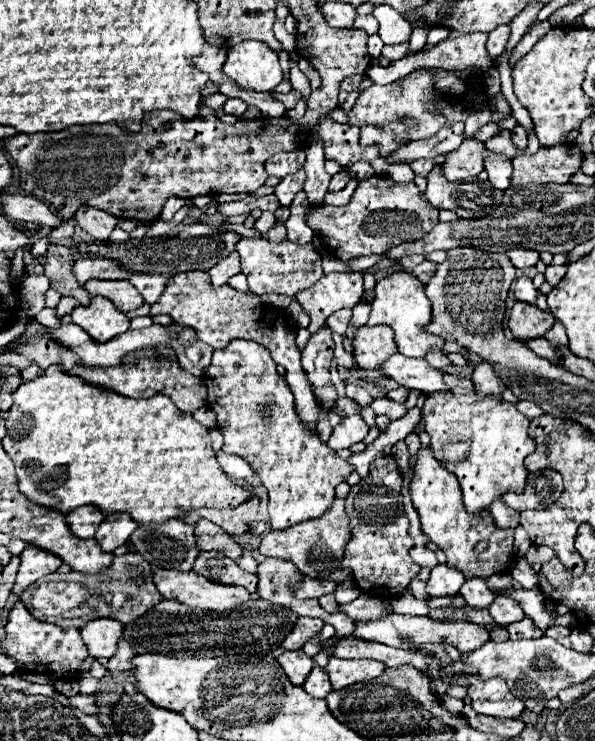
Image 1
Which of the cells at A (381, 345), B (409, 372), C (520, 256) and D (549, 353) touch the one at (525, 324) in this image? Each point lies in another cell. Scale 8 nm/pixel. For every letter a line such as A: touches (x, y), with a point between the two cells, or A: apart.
A: apart
B: apart
C: apart
D: touches (533, 338)

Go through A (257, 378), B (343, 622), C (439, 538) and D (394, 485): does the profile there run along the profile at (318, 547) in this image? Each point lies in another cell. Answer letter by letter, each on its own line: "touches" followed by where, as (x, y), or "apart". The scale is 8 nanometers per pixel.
A: touches (305, 520)
B: apart
C: apart
D: touches (350, 532)

